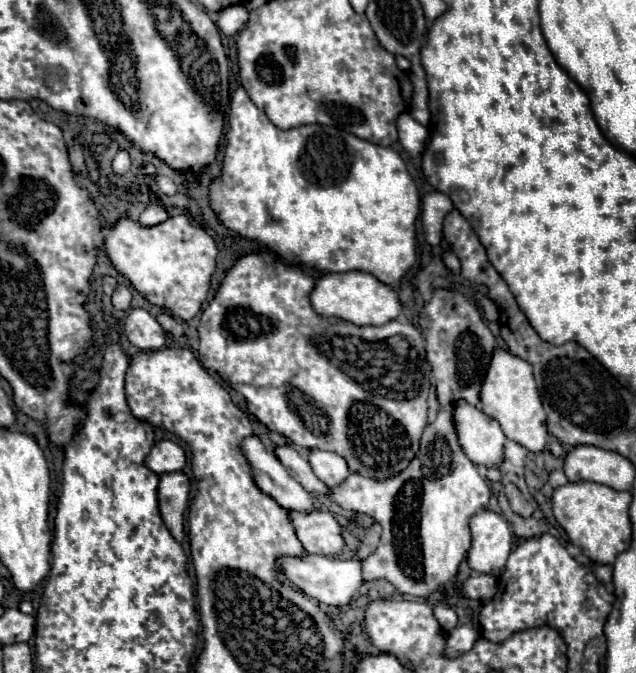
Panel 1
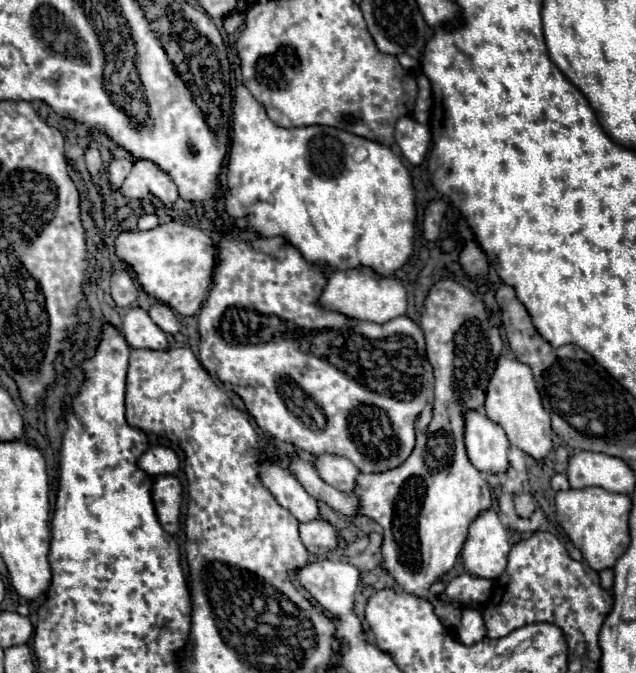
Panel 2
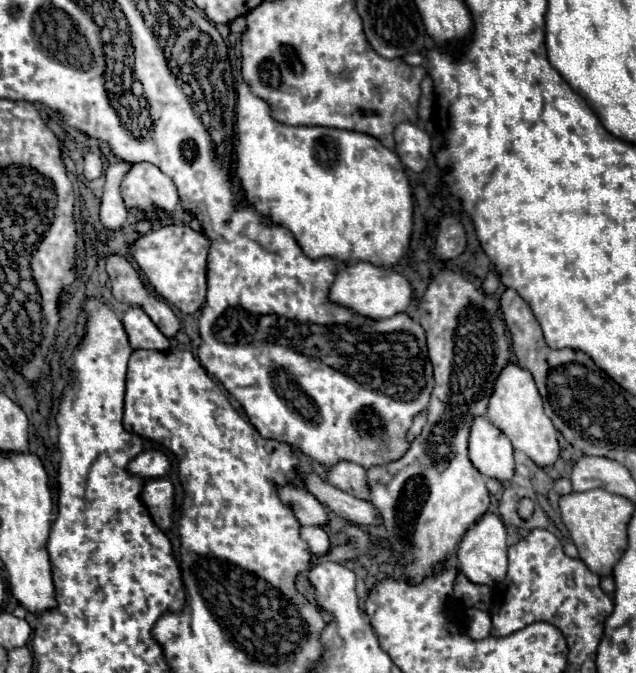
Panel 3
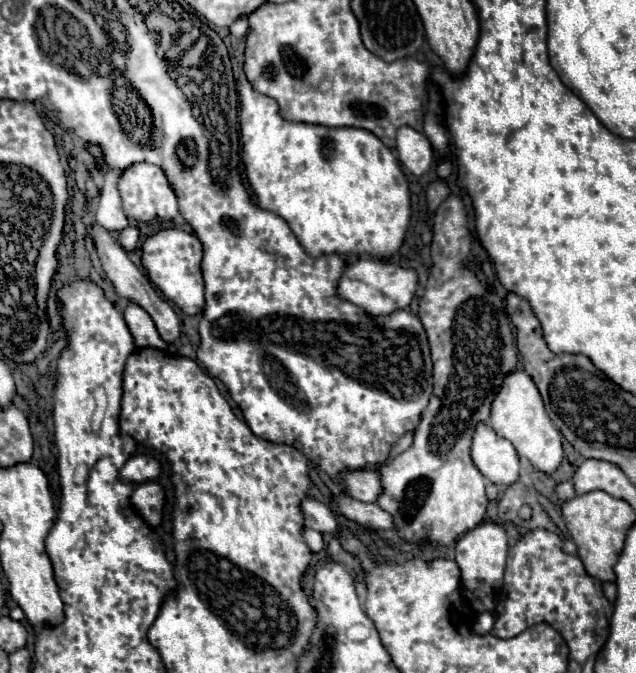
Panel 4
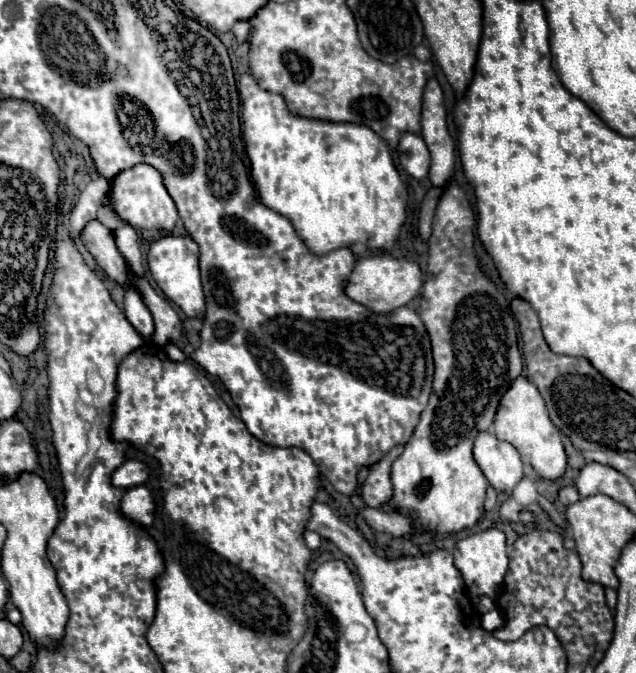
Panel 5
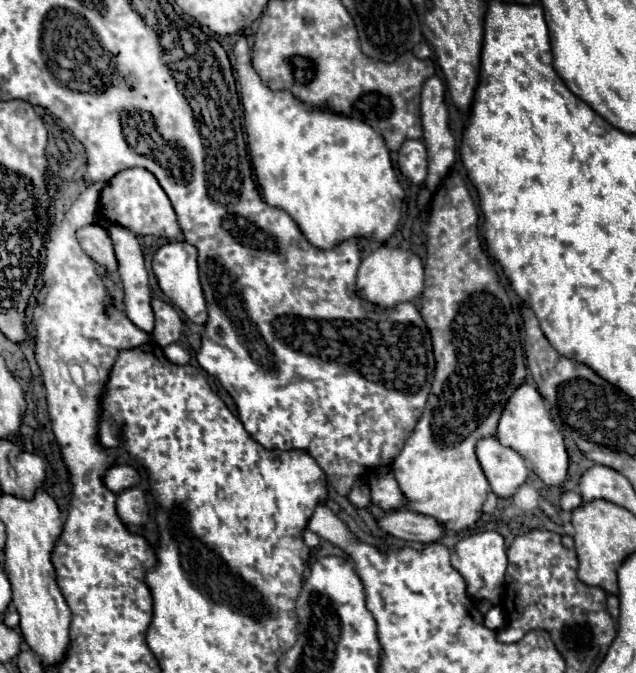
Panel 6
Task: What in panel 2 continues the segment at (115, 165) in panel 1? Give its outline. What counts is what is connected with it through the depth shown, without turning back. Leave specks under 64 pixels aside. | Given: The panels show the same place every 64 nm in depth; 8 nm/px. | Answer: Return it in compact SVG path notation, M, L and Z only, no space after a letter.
M112 160L110 162L110 166L108 166L108 182L110 182L110 186L116 190L122 182L124 182L124 178L130 174L130 170L132 170L132 162L130 160Z

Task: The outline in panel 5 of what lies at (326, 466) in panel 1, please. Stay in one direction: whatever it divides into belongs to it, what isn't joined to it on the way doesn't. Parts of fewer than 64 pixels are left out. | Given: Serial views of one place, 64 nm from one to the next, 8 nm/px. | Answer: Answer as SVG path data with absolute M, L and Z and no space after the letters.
M404 446L392 448L390 454L386 454L378 464L370 468L370 474L362 486L362 500L370 508L382 508L392 498L392 482L390 482L390 462L402 452Z

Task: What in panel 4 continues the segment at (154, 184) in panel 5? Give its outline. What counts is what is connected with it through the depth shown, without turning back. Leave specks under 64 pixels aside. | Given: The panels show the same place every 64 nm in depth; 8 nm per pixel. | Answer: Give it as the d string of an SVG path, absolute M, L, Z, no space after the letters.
M132 164L126 168L118 182L118 192L122 198L122 210L128 218L144 224L152 224L154 220L166 222L174 220L178 214L178 202L174 196L174 190L170 188L164 172L154 164Z

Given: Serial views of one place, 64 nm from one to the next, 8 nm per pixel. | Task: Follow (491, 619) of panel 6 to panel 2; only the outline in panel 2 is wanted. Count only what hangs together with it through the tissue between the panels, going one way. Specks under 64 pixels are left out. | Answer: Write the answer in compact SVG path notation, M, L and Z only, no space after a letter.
M466 608L462 612L462 624L458 628L458 638L464 644L476 644L486 636L486 628L484 628L484 616L478 610Z

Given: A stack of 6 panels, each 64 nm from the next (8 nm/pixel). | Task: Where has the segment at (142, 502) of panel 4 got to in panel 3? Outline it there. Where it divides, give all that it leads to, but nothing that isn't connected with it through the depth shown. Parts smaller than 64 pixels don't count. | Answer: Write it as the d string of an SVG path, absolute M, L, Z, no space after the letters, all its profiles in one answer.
M148 480L140 492L140 500L148 508L152 522L160 530L172 526L172 506L174 506L174 486L170 480Z

